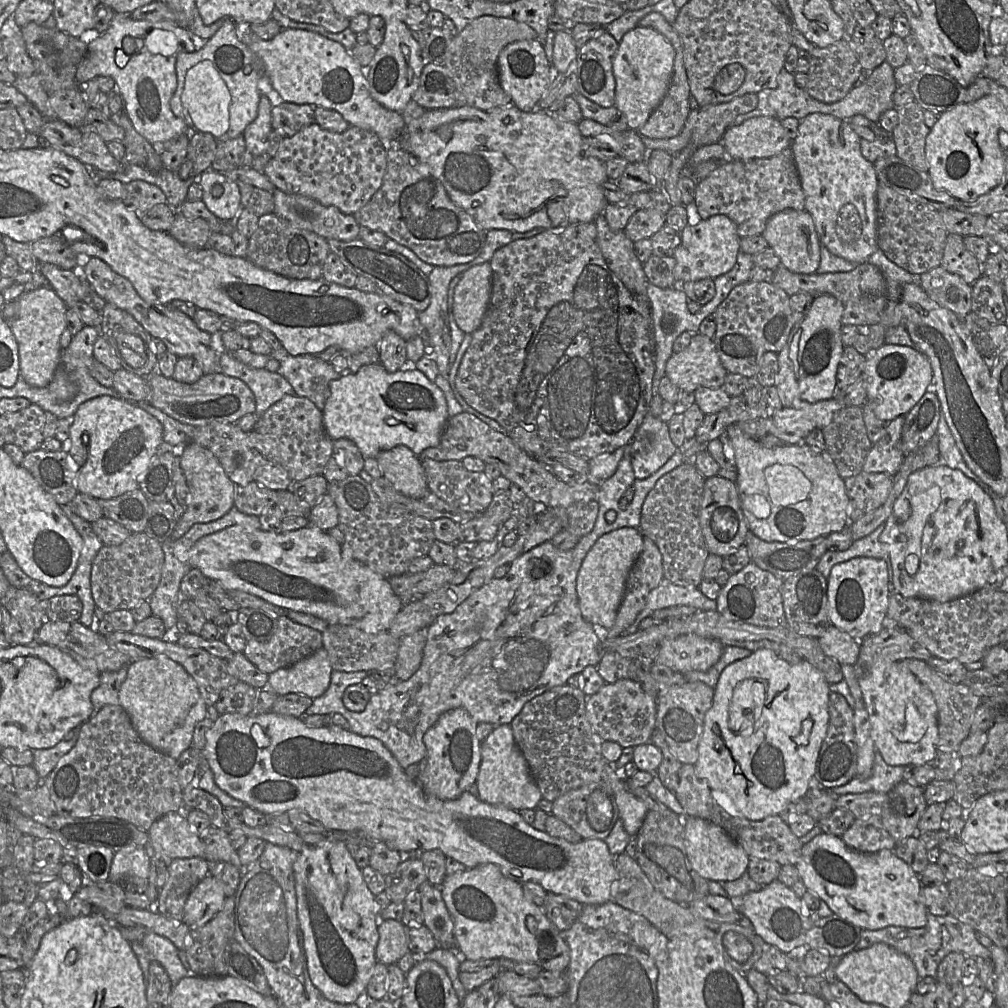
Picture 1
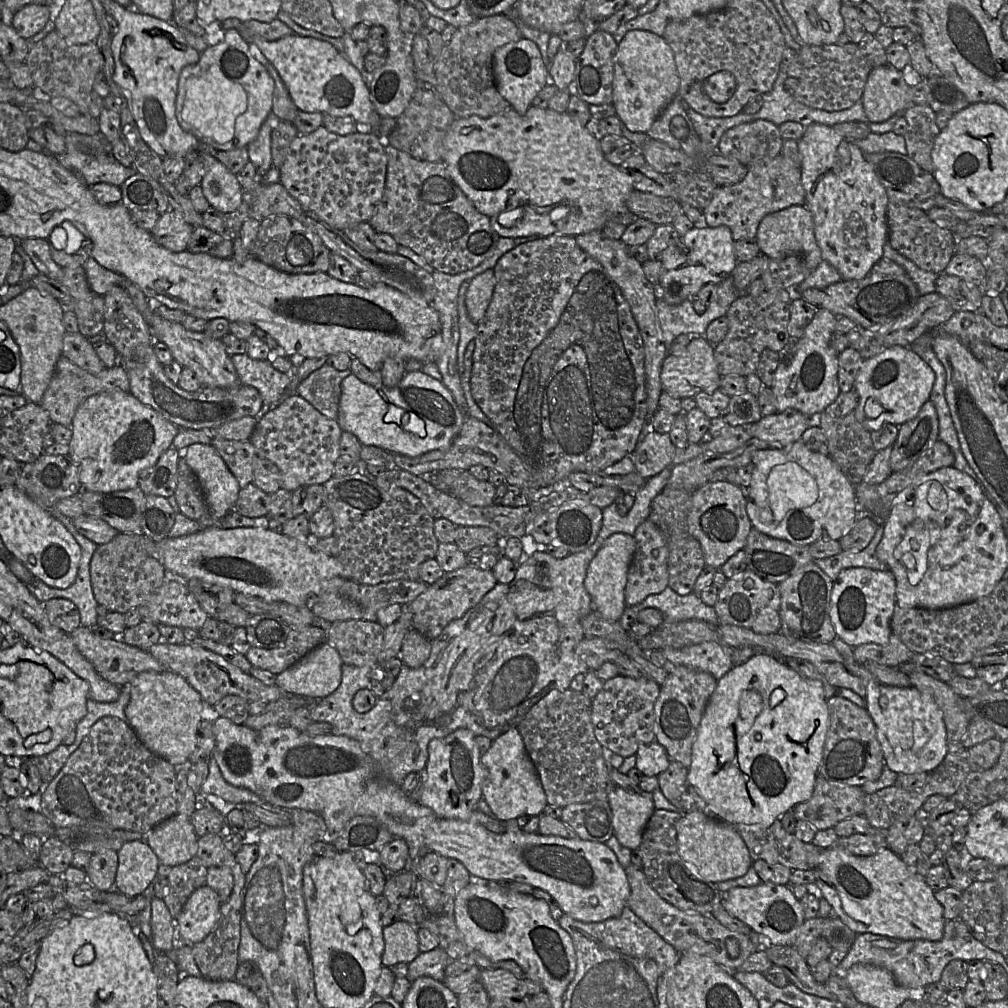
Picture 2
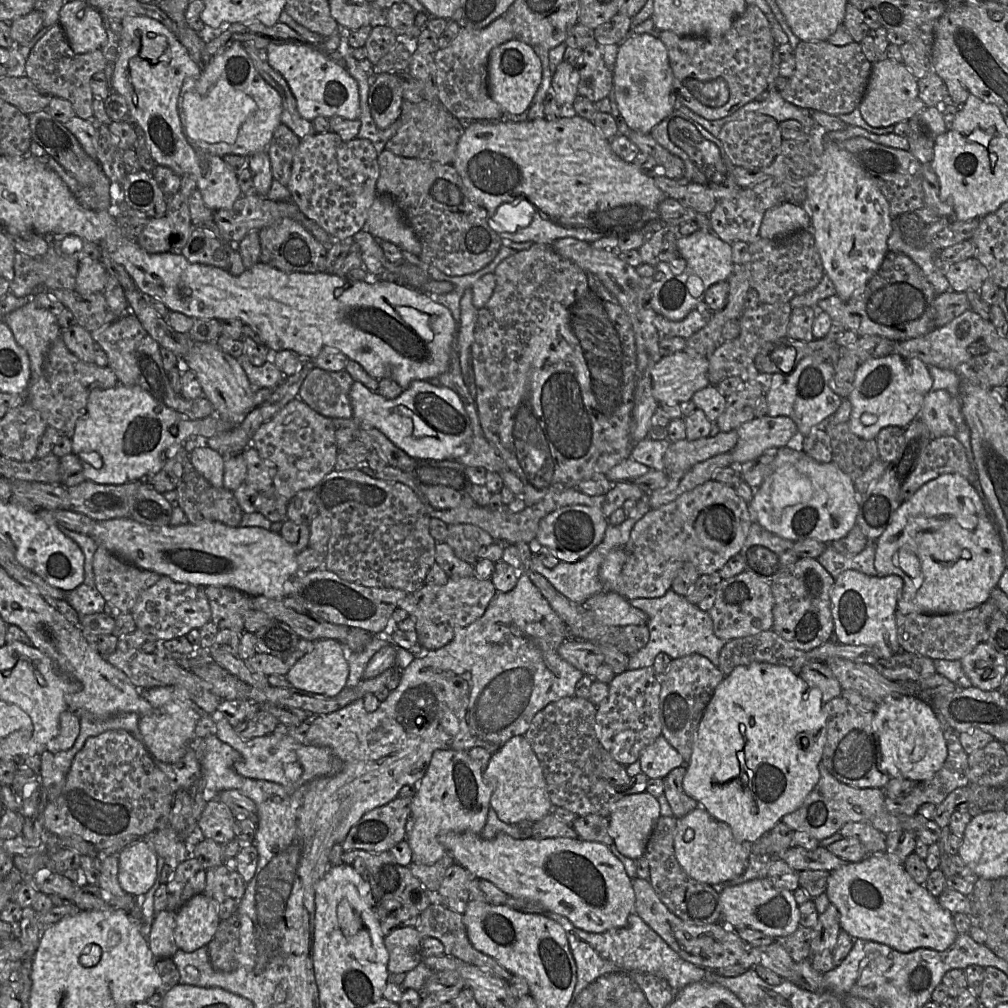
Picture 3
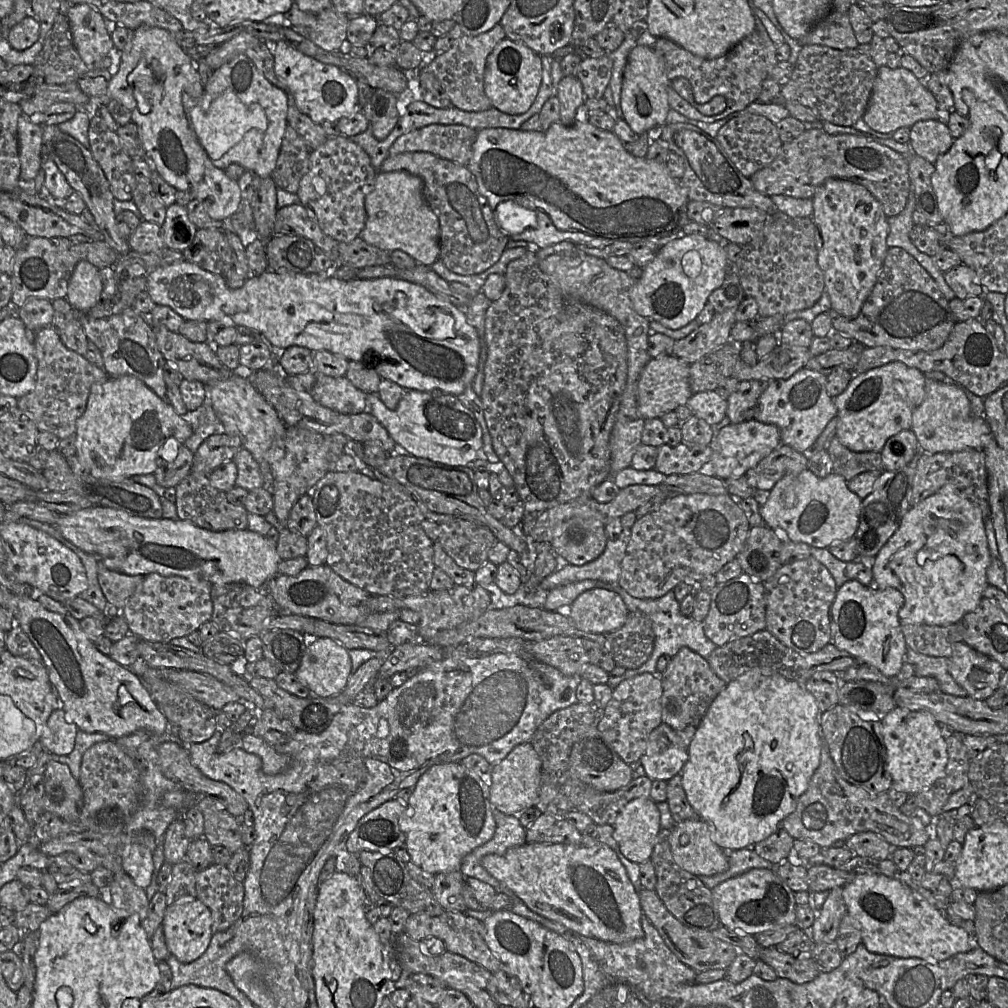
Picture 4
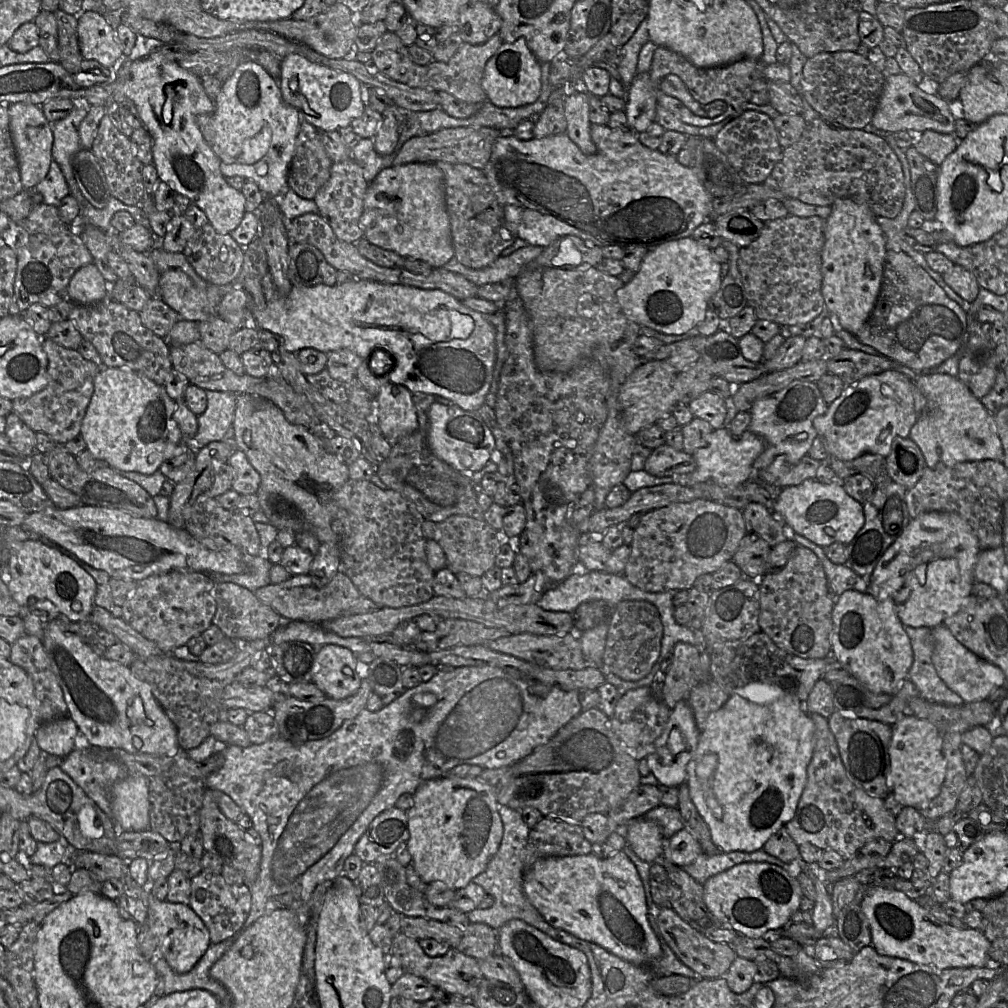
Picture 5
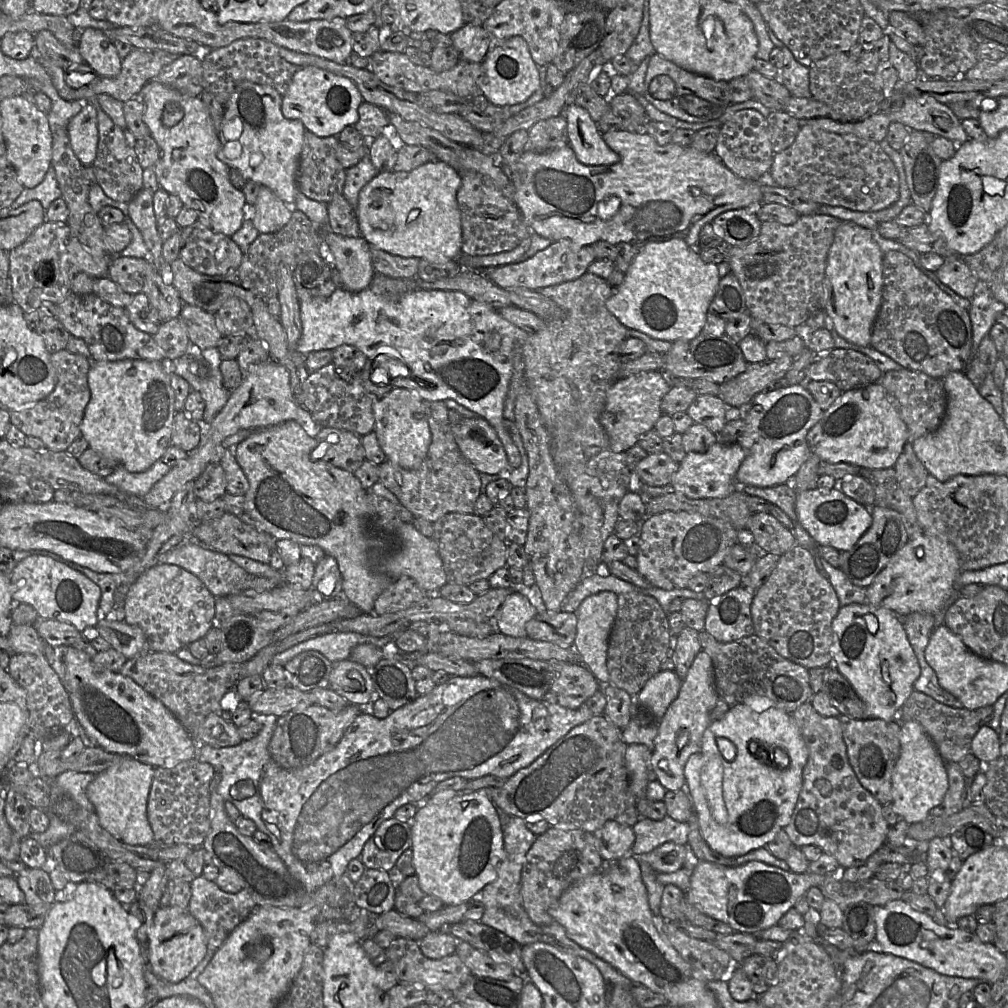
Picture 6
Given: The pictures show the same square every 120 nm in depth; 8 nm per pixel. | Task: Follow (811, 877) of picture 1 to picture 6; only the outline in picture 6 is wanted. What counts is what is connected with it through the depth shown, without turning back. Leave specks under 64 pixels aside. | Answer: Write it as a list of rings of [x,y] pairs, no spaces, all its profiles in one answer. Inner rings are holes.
[[[892,900],[885,905],[875,906],[875,923],[875,939],[883,953],[914,961],[943,975],[977,978],[989,984],[1005,976],[1006,953],[1002,953],[994,944],[982,942],[976,933],[957,926],[939,925],[903,900]]]

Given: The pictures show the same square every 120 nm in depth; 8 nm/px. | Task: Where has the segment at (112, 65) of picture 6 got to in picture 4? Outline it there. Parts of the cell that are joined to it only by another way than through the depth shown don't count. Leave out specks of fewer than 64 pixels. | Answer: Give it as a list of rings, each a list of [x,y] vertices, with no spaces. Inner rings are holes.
[[[88,4],[71,5],[66,15],[73,44],[86,64],[97,62],[117,50],[110,24],[94,7]]]

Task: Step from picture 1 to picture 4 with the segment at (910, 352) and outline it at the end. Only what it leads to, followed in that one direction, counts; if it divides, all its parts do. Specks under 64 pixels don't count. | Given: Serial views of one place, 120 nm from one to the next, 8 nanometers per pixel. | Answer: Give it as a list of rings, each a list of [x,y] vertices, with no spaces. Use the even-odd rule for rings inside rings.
[[[901,362],[853,375],[847,388],[834,399],[838,418],[836,437],[853,452],[881,453],[890,437],[911,429],[913,412],[926,395],[926,381],[922,371]]]

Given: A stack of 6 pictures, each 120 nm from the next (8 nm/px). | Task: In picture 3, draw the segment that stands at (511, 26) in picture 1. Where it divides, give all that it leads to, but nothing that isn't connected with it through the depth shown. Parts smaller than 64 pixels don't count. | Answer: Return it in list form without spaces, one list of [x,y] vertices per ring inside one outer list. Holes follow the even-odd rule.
[[[502,16],[483,29],[460,27],[453,41],[433,54],[438,102],[455,118],[460,121],[498,121],[504,114],[489,95],[488,61],[493,48],[512,39],[512,27]]]

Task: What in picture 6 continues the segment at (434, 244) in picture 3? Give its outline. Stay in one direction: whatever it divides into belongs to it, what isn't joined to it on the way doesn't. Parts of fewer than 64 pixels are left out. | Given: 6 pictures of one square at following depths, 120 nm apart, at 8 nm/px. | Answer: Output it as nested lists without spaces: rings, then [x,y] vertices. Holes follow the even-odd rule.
[[[459,172],[461,185],[457,203],[462,227],[463,254],[485,256],[509,252],[532,235],[515,203],[507,199],[488,179],[477,172]]]

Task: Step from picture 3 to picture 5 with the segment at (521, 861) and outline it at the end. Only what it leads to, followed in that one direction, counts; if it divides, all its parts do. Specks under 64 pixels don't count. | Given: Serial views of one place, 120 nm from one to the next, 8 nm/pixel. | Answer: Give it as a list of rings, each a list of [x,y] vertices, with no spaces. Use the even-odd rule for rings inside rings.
[[[622,850],[606,858],[597,857],[592,852],[590,854],[585,855],[549,856],[539,858],[527,871],[524,872],[523,891],[530,903],[537,909],[537,911],[551,926],[564,930],[581,940],[597,944],[598,946],[606,949],[610,953],[629,963],[632,963],[637,966],[651,966],[662,955],[660,940],[656,933],[653,931],[648,921],[648,906],[646,903],[645,891],[642,880],[639,876],[636,866]]]

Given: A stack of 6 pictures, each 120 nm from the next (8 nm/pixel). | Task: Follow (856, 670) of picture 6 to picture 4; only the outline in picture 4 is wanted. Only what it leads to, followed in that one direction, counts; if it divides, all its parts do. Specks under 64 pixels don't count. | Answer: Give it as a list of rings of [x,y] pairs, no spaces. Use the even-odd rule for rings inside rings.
[[[857,580],[845,582],[837,589],[836,597],[831,606],[831,642],[839,649],[852,655],[858,664],[865,664],[877,668],[887,677],[898,674],[905,660],[908,649],[898,612],[904,604],[902,593],[893,587],[873,589]]]

